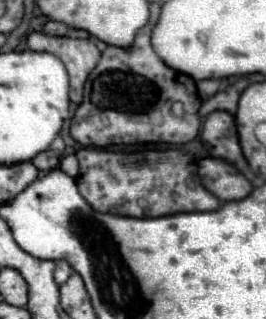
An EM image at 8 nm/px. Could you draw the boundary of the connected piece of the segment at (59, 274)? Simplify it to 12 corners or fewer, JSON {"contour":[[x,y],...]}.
{"contour":[[58,261],[54,281],[62,285],[72,275],[66,261]]}

